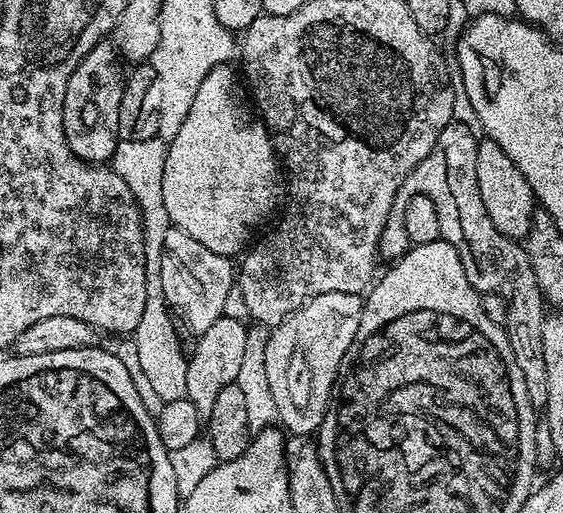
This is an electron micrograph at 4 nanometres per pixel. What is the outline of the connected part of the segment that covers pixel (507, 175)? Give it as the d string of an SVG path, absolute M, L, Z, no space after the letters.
M485 138L478 143L476 176L479 178L479 190L484 208L495 228L514 241L525 239L530 232L537 201L526 177L493 139Z

